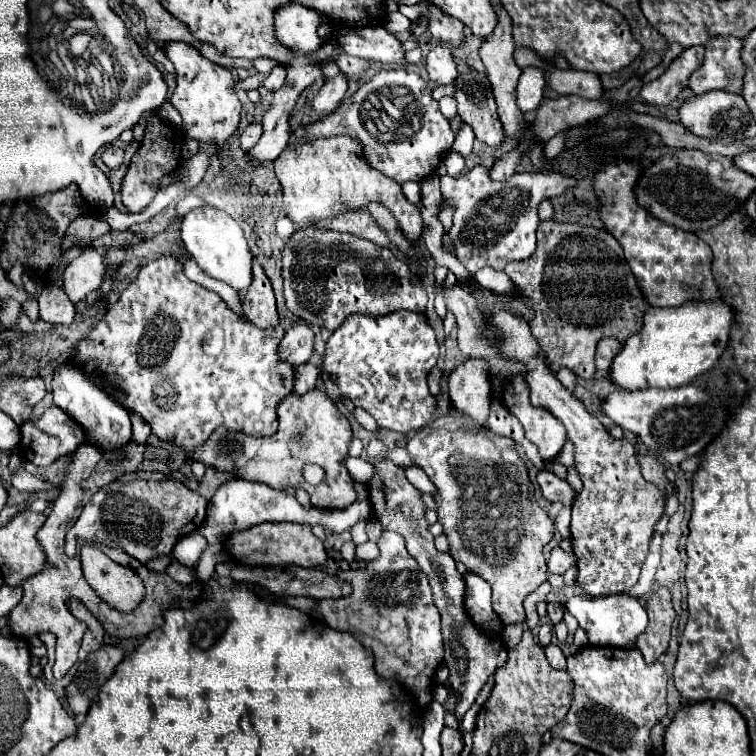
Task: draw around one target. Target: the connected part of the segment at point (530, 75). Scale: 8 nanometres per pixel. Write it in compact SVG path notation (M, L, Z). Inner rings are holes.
M537 67L523 69L515 89L515 101L521 113L531 113L537 109L537 105L543 99L543 87L545 87L545 79L541 69Z

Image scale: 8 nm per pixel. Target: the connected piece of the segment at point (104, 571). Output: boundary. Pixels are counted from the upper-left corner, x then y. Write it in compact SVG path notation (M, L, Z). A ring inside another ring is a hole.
M85 545L81 551L81 569L95 593L119 611L131 611L145 595L135 571L113 563L95 545Z

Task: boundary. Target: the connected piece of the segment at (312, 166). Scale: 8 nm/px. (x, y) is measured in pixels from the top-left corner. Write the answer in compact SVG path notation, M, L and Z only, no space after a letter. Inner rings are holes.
M351 137L305 139L301 145L287 145L273 165L283 187L285 213L297 229L315 227L315 221L333 217L341 211L367 209L369 203L381 203L395 215L409 239L417 241L421 237L423 219L419 209L405 199L397 181L377 173L377 169L365 161L361 155L361 143Z

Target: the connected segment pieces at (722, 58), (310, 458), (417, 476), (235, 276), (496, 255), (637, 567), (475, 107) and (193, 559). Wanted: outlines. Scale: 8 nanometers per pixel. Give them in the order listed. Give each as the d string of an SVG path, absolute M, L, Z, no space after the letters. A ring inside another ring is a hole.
M715 37L705 47L705 61L691 75L689 89L695 95L721 89L729 93L741 93L745 65L741 61L741 39L737 37Z
M313 389L307 391L305 395L295 395L291 393L289 397L285 397L277 409L277 421L279 421L279 429L275 435L271 437L243 437L243 451L235 453L235 455L227 455L221 457L219 453L215 453L215 445L221 437L227 437L229 431L225 429L215 429L215 433L211 433L209 441L205 441L205 445L197 445L197 449L185 453L187 461L199 461L203 465L215 467L217 471L225 471L225 473L233 473L239 479L249 479L255 483L265 483L273 489L305 489L311 495L311 503L313 507L319 509L345 509L355 501L355 489L351 485L349 473L347 469L341 465L341 459L347 453L347 445L351 441L351 427L349 421L345 419L345 415L337 409L337 405L325 395L325 391L321 389ZM305 463L317 463L325 469L325 479L319 485L309 485L303 479L303 465Z
M417 467L417 469L405 469L405 475L409 477L409 481L421 491L421 493L427 493L431 497L435 497L435 485L429 481L429 477Z
M203 205L199 209L189 211L181 221L181 239L189 251L189 255L197 261L197 265L213 279L225 281L233 289L247 289L253 281L251 277L251 251L247 247L241 225L231 219L225 211L219 211L211 205Z
M475 165L459 177L441 177L441 195L445 205L453 207L453 225L449 227L449 237L453 241L455 257L465 265L465 269L475 275L483 267L505 269L511 261L525 261L537 249L537 207L543 199L561 195L577 185L577 179L561 173L541 173L541 171L519 171L505 181L493 181L489 169Z
M471 279L469 285L459 281L459 285L463 285L469 293L481 293L477 297L477 309L487 325L495 329L493 339L489 341L501 349L503 359L525 367L521 377L529 383L529 399L533 407L547 409L555 415L567 429L567 439L575 445L575 469L583 481L583 491L575 497L571 519L571 543L579 569L577 585L593 597L615 595L631 589L637 583L647 557L653 527L663 515L665 495L641 477L633 445L627 439L613 439L599 419L561 385L555 371L545 361L537 339L531 335L527 321L513 317L513 313L509 313L509 309L501 309L501 305L491 305L493 297L489 297L489 291L485 291L475 279Z
M467 69L455 79L455 99L461 119L471 125L475 137L485 145L497 147L505 141L505 133L497 115L495 97L485 73Z
M193 531L193 533L189 533L177 541L177 545L173 547L173 557L183 565L193 567L199 561L205 547L207 547L205 537L199 535L197 531Z

